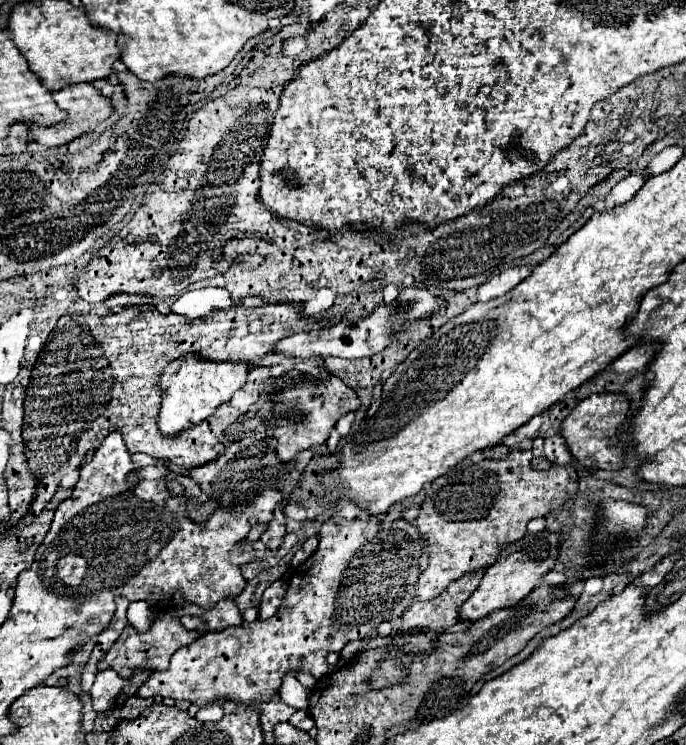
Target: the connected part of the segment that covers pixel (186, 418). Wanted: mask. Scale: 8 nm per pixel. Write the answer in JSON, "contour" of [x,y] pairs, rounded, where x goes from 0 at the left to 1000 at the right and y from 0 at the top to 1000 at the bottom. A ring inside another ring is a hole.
{"contour":[[[274,475],[248,489],[233,505],[236,545],[230,556],[230,574],[239,585],[257,585],[268,577],[300,564],[321,542],[332,540],[344,523],[350,523],[362,507],[364,489],[359,486],[309,486],[289,475]]]}

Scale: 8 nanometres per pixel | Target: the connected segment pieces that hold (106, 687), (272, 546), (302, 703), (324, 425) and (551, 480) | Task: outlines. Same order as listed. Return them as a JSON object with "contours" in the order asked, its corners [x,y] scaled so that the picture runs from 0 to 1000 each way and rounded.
{"contours":[[[[166,899],[143,902],[140,913],[134,918],[134,926],[131,926],[137,953],[143,958],[149,958],[157,950],[163,950],[166,934],[172,934],[172,929],[184,929],[187,934],[195,934],[201,926],[201,918],[207,918],[207,913],[213,913],[213,907],[219,907],[219,902],[198,902],[195,910],[178,913]]],[[[405,679],[402,685],[399,685],[399,695],[391,701],[391,709],[388,709],[388,714],[382,714],[382,719],[379,719],[379,725],[385,728],[385,733],[391,736],[391,738],[402,738],[408,730],[411,730],[411,722],[414,722],[414,717],[417,717],[417,695],[414,695],[414,690],[411,690],[411,682]]],[[[420,907],[411,915],[411,923],[405,926],[408,942],[429,948],[431,953],[446,953],[449,950],[449,926],[431,913],[431,907]]],[[[475,505],[475,507],[464,507],[461,513],[452,515],[420,515],[405,532],[402,532],[402,558],[405,564],[397,569],[391,569],[391,585],[405,588],[405,599],[402,607],[408,612],[411,620],[423,620],[431,615],[431,609],[437,604],[446,601],[461,601],[469,593],[475,593],[484,572],[490,569],[490,564],[504,556],[504,553],[516,553],[525,548],[525,534],[519,529],[519,523],[507,521],[496,507],[490,505]]],[[[761,591],[752,601],[743,604],[738,617],[729,620],[676,617],[673,623],[668,623],[668,628],[662,628],[662,634],[650,634],[650,639],[641,639],[638,644],[633,644],[633,650],[627,650],[615,685],[606,695],[612,717],[624,725],[624,746],[627,746],[627,757],[612,770],[612,779],[606,784],[609,805],[627,805],[638,800],[656,781],[673,776],[676,770],[708,762],[714,754],[723,752],[735,730],[746,730],[767,717],[770,698],[796,693],[805,682],[819,679],[825,668],[840,663],[843,636],[834,623],[805,626],[793,634],[781,634],[773,628],[773,617],[776,617],[776,591]]]]}

